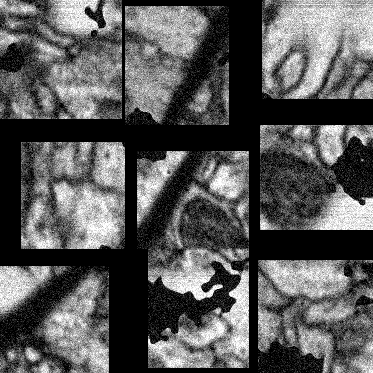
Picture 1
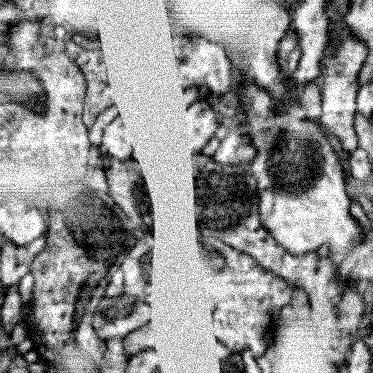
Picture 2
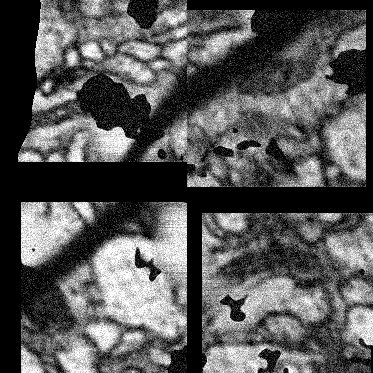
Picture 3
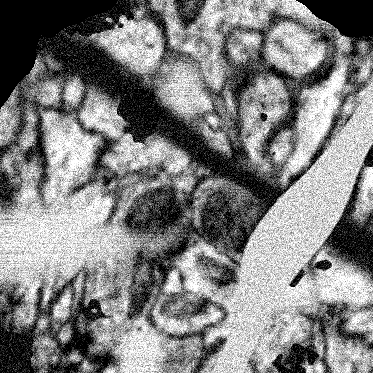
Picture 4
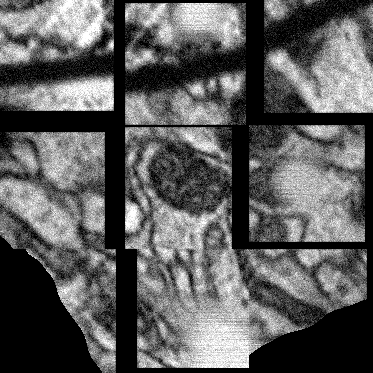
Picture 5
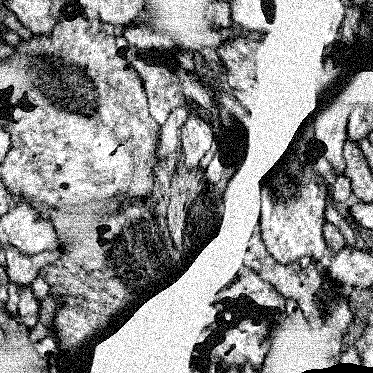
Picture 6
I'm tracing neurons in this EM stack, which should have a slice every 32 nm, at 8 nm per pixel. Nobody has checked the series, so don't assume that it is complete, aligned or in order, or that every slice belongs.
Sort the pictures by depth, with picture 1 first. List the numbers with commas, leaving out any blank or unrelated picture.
1, 4, 2, 6, 5, 3

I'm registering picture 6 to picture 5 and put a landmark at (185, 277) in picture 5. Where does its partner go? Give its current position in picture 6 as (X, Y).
(32, 299)

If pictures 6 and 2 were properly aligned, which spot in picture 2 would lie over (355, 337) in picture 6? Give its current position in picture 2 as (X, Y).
(361, 334)

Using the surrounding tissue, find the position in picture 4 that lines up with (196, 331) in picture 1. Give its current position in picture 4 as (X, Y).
(186, 319)

